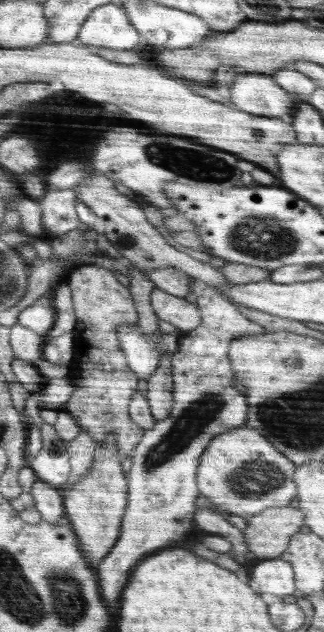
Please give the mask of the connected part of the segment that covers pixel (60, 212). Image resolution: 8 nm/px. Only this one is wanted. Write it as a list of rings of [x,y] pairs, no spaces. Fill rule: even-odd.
[[[62,188],[47,192],[39,200],[42,209],[41,226],[49,240],[81,225],[76,212],[77,199],[75,188]]]

